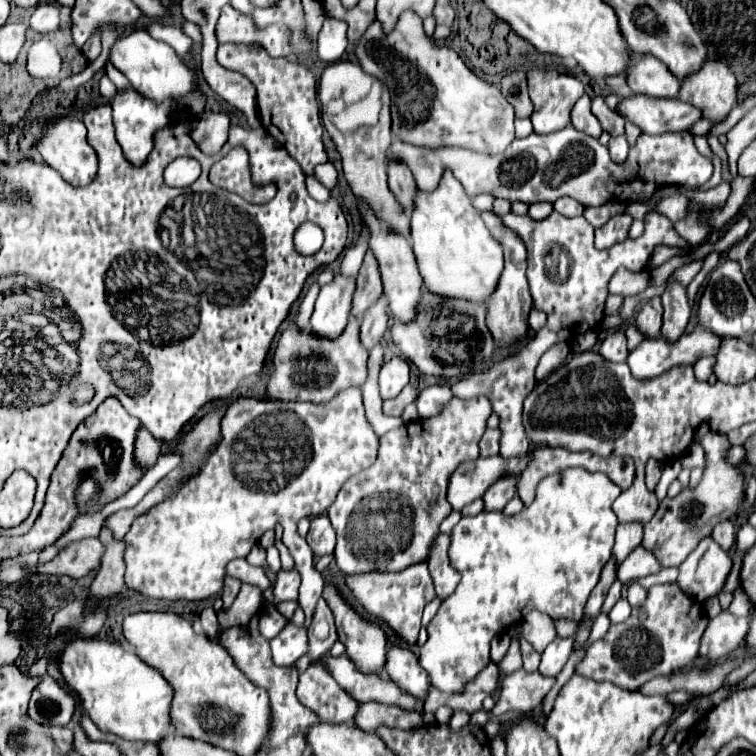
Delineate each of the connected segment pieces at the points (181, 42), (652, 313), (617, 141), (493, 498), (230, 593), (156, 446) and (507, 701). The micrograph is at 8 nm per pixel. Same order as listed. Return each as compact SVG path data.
M152 21L146 29L154 39L168 43L180 57L188 55L194 47L194 41L180 27L172 27L172 25L166 25L160 21Z
M652 297L646 305L642 305L642 309L636 315L634 325L646 335L660 335L660 327L662 327L662 303L660 297Z
M612 137L610 143L608 143L608 149L610 149L610 157L614 163L624 163L628 159L628 151L630 151L630 145L626 141L626 137Z
M498 479L488 487L484 493L484 511L502 511L504 505L516 495L516 481L514 479Z
M228 577L226 581L224 581L224 587L222 587L222 601L224 601L224 607L230 607L232 603L234 603L234 599L236 599L236 595L238 595L238 591L240 591L240 581L238 579L234 579L234 577Z
M140 425L136 433L136 441L134 441L134 463L144 471L152 469L156 459L162 453L162 445L164 441L156 439L146 427Z
M524 669L506 675L500 683L500 697L494 705L492 711L478 711L470 715L470 723L484 727L490 719L496 719L504 715L506 711L524 711L530 713L534 711L546 693L550 691L550 679L542 677L538 671L528 673Z

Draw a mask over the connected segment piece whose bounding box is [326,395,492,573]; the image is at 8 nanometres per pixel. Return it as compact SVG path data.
M452 397L438 415L428 419L416 419L392 429L380 437L380 453L372 467L348 479L340 489L340 495L326 511L336 535L336 563L344 573L352 571L400 571L412 563L428 559L428 547L432 539L440 533L438 527L442 519L452 511L448 501L444 501L448 475L456 471L462 461L476 459L480 455L478 441L486 431L486 419L492 413L492 405L486 397L458 399Z

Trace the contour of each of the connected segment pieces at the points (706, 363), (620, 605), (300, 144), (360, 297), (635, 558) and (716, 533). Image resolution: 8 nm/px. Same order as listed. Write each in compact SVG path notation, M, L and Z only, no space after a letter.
M700 357L694 363L694 375L698 381L706 381L712 375L712 357Z
M620 599L614 607L612 607L612 611L608 613L608 617L610 617L610 623L612 625L616 625L616 623L622 623L622 621L626 621L628 617L630 617L630 611L632 611L632 607L630 607L630 603L626 601L626 599Z
M230 45L230 49L218 49L218 63L240 71L258 89L258 111L264 129L300 163L302 171L312 175L314 165L328 161L328 153L322 141L320 105L316 103L316 79L304 67L288 59L274 59L264 49L250 49L248 45Z
M372 251L366 253L362 269L358 273L358 287L356 287L356 295L354 295L354 307L362 305L358 309L354 309L354 313L362 313L364 311L364 303L366 307L370 307L368 303L374 303L376 297L382 295L382 279L380 279L380 271L378 271L378 263Z
M636 547L622 563L620 563L620 569L616 571L616 579L626 583L628 579L640 579L644 575L650 575L650 573L658 573L662 569L662 565L658 563L658 559L650 553L650 551L644 551L642 547Z
M720 521L716 523L716 527L712 529L712 539L724 547L724 551L730 551L734 545L734 537L736 537L736 529L730 521Z

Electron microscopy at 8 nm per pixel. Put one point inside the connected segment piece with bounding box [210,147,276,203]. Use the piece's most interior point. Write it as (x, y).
(233, 172)

